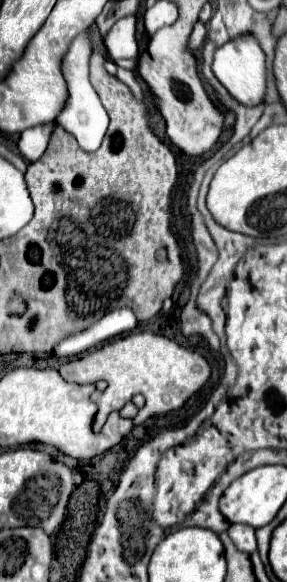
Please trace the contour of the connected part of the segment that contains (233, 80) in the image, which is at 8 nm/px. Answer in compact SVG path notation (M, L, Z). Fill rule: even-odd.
M246 34L242 38L230 40L224 46L216 48L212 72L216 80L228 90L228 94L238 100L244 106L258 106L264 100L266 92L266 64L264 64L264 52L258 46L256 38Z

